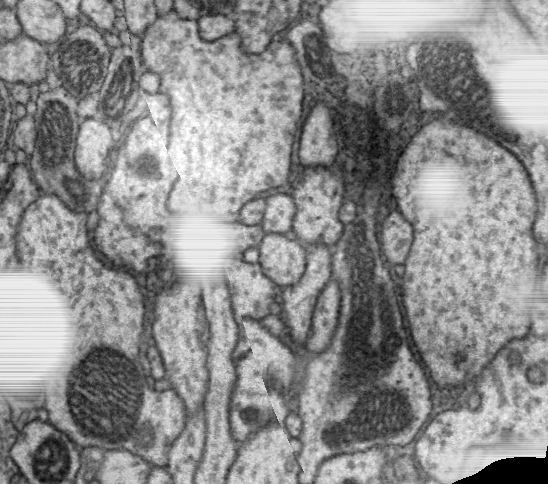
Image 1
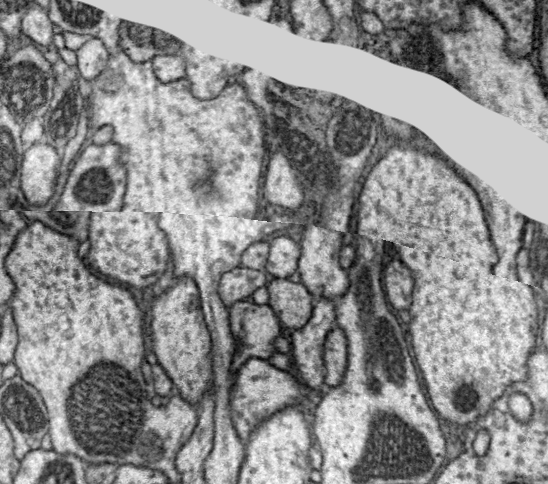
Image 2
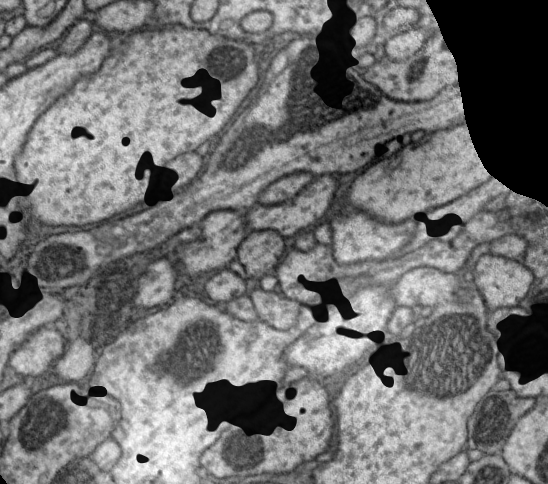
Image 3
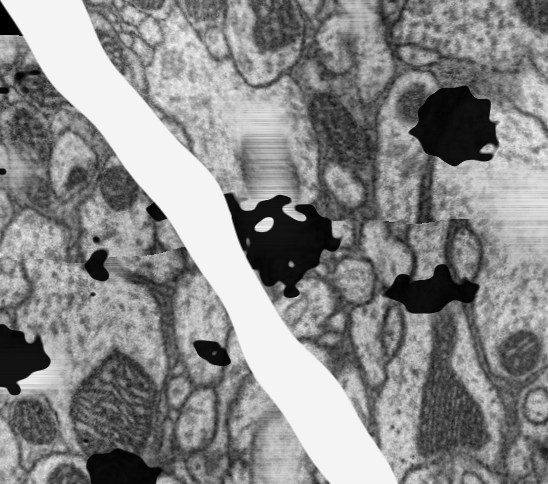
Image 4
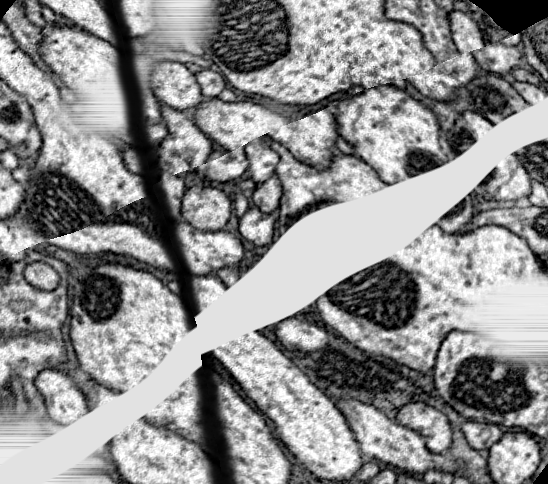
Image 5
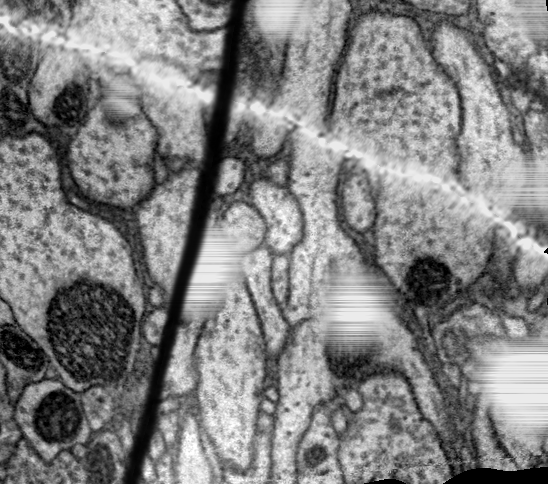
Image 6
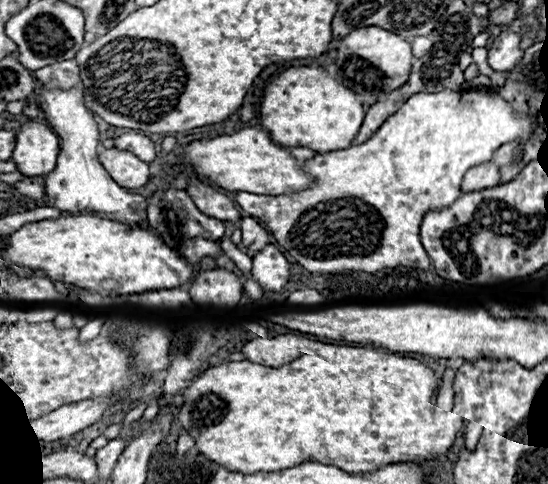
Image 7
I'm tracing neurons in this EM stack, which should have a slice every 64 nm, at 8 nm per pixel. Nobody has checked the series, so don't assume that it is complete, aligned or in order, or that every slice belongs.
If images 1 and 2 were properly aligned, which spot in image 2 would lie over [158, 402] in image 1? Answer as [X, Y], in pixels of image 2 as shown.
[164, 414]

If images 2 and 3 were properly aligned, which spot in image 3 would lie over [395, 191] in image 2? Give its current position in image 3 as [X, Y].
[84, 193]

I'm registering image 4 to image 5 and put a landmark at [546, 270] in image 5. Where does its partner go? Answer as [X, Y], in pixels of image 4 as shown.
[153, 44]

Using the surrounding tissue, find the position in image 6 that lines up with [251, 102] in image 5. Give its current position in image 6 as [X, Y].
[145, 273]

